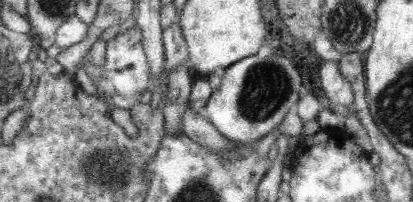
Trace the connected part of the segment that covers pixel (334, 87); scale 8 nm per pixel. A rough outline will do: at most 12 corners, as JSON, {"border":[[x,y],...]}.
{"border":[[322,63],[319,73],[331,107],[353,104],[353,88],[339,64]]}

